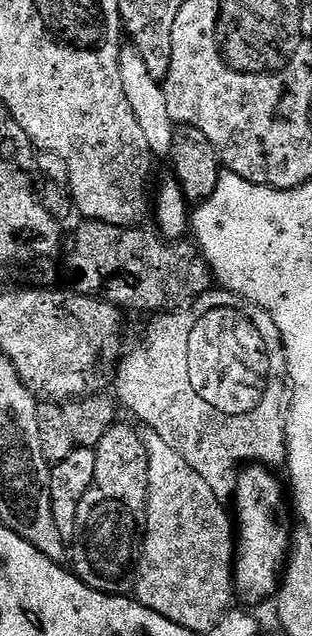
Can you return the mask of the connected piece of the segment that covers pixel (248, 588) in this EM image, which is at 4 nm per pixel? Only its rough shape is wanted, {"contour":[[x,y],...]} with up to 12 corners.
{"contour":[[257,463],[238,475],[236,585],[278,592],[292,548],[278,481]]}

